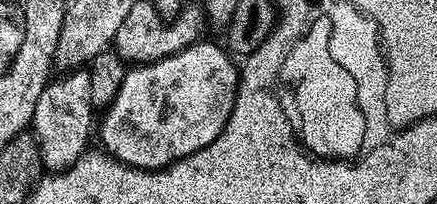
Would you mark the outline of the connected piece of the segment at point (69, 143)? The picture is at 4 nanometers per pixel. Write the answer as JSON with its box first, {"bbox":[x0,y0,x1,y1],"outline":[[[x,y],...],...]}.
{"bbox":[32,69,96,173],"outline":[[[74,69],[63,75],[66,75],[63,79],[55,78],[47,83],[44,93],[40,93],[32,124],[32,134],[38,140],[38,148],[42,154],[42,166],[50,173],[65,171],[81,155],[87,154],[86,142],[89,141],[90,135],[92,139],[92,128],[96,123],[89,70]]]}

